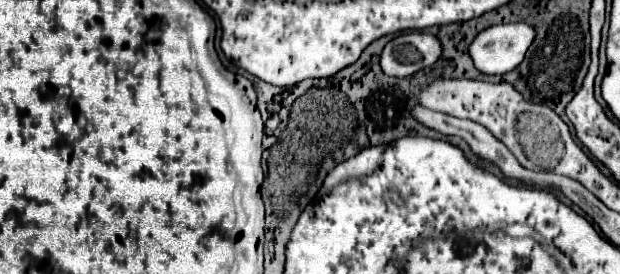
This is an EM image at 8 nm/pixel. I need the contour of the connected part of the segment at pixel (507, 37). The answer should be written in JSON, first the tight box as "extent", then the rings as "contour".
{"extent":[470,22,534,74],"contour":[[[524,22],[490,26],[474,38],[470,56],[482,74],[506,74],[524,60],[532,40],[534,28]]]}

